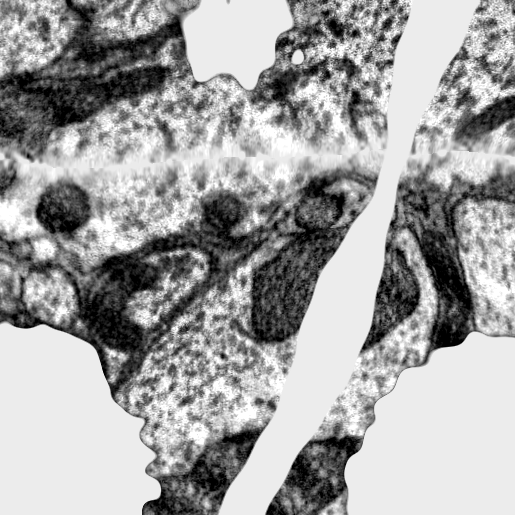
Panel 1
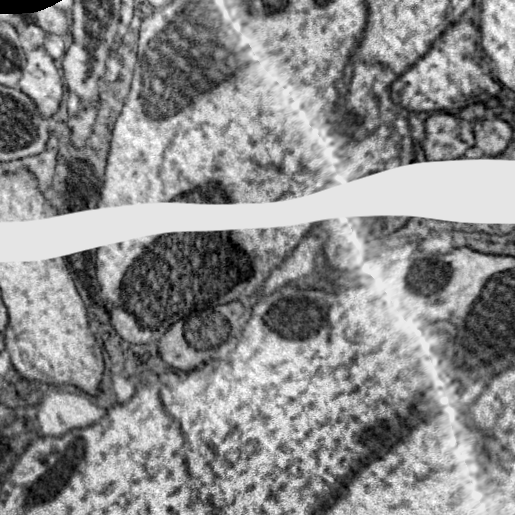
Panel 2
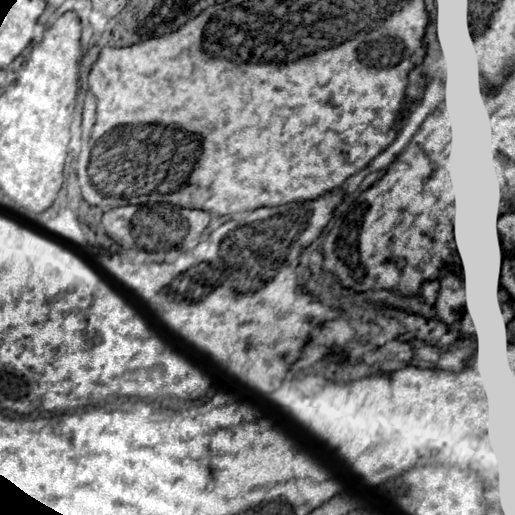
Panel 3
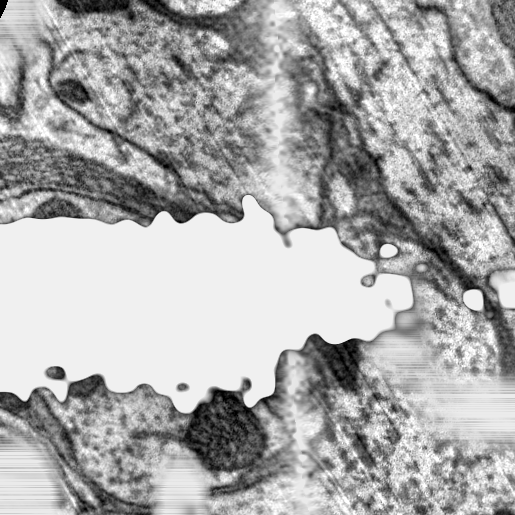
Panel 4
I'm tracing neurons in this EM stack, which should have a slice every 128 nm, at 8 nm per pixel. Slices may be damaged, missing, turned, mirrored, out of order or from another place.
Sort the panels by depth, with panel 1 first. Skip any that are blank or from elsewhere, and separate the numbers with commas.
1, 2, 3, 4

